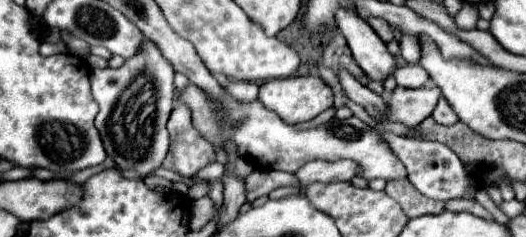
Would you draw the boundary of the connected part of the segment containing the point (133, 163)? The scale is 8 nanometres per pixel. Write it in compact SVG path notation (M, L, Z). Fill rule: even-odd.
M146 43L142 47L142 53L138 53L138 57L126 59L126 63L118 69L110 69L110 67L92 69L90 83L92 83L92 95L96 103L100 105L100 111L96 115L96 129L100 131L108 157L120 169L132 169L142 179L152 175L152 171L156 171L162 165L168 153L166 121L170 117L170 111L174 109L174 69L172 65L162 57L160 49L154 43Z

